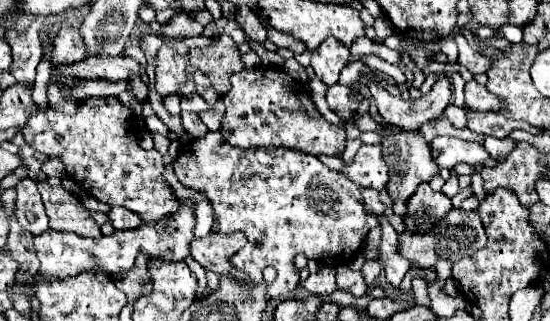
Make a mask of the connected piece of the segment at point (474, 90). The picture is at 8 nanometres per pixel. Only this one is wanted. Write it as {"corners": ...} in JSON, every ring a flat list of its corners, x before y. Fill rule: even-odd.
{"corners":[[475,80,465,84,465,104,479,112,499,112,503,108,503,100,487,92,487,88,477,84]]}

